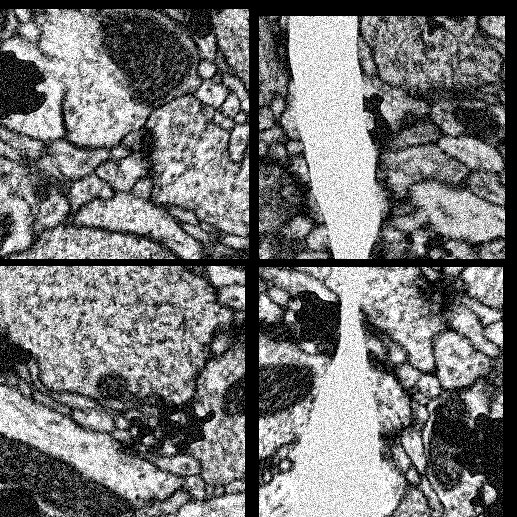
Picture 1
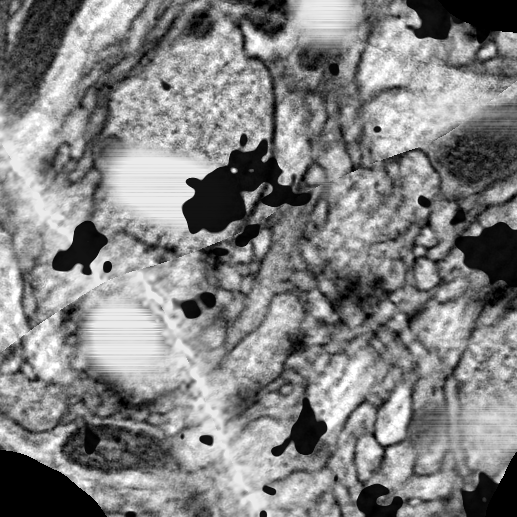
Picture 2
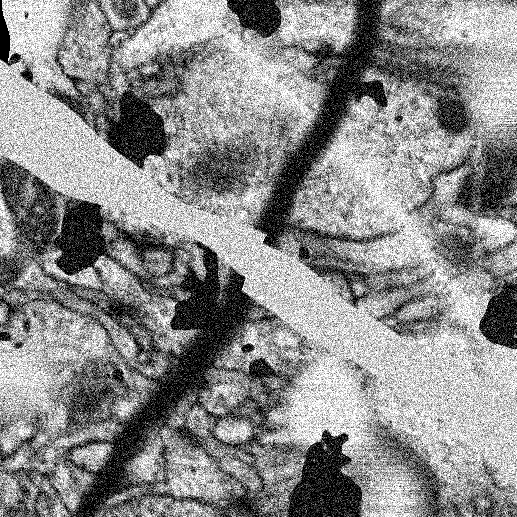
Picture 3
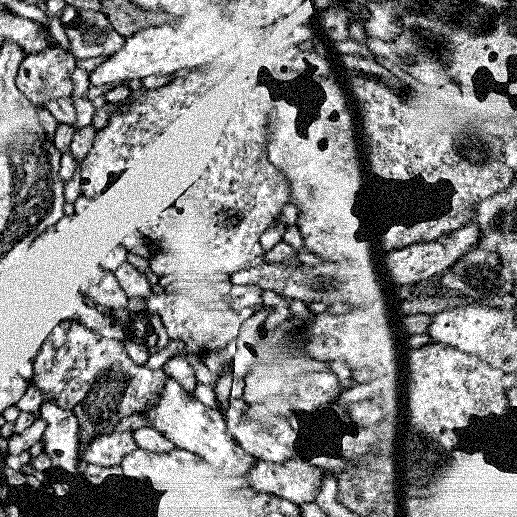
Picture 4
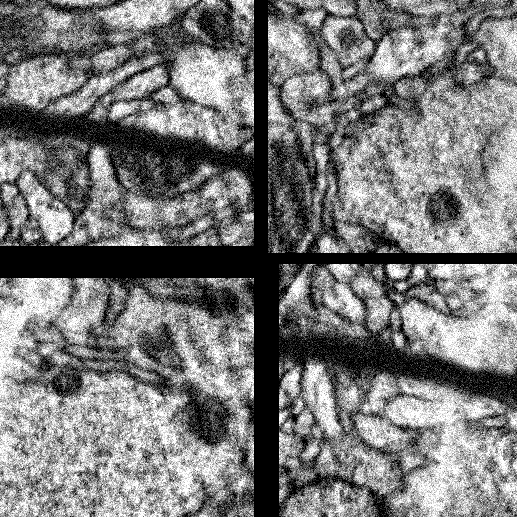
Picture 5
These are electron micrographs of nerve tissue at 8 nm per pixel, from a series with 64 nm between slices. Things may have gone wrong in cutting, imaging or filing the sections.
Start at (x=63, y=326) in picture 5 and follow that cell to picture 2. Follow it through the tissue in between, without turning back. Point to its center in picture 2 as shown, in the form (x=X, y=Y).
(x=74, y=129)

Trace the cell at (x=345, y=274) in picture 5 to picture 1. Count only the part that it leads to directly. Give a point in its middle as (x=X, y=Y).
(x=428, y=384)

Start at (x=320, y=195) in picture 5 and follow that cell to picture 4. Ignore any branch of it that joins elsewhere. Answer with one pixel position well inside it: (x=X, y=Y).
(x=69, y=165)

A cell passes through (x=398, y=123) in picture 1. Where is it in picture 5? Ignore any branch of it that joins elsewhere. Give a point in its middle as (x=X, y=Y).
(x=7, y=162)

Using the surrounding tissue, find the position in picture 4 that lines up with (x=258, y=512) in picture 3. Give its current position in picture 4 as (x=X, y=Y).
(x=330, y=513)

